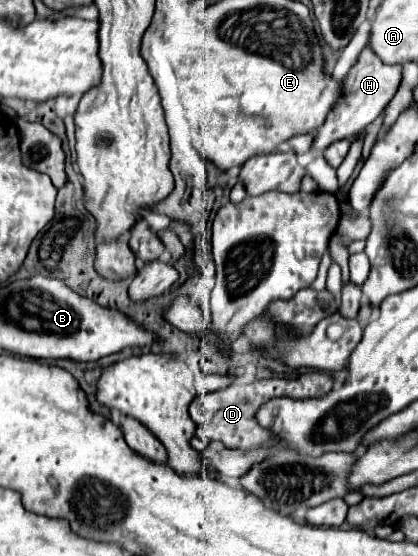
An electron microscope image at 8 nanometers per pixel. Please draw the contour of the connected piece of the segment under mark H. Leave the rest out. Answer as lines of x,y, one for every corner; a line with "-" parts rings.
366,46
356,62
356,66
348,72
348,76
344,78
344,90
346,90
346,100
342,104
338,104
338,108
334,108
324,126
318,128
314,142
312,142
312,152
324,152
330,144
338,142
338,140
350,140
354,138
360,130
364,130
368,124
372,124
384,110
384,106
392,100
394,92
398,90
402,78
402,68
398,64
388,66
382,64
382,60

